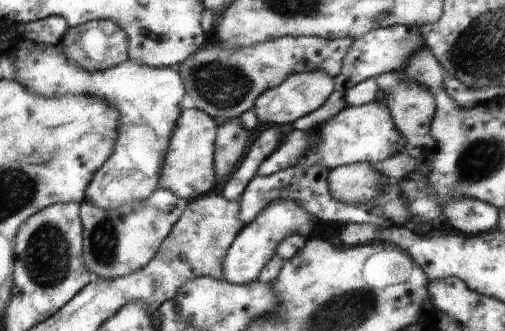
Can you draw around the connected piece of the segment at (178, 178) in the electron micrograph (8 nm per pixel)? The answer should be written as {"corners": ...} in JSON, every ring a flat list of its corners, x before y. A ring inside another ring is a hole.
{"corners":[[185,109,178,119,177,127,170,139,170,149,165,156,160,187,183,199,207,195,215,185,217,168,213,168,215,142,215,119,198,109]]}

